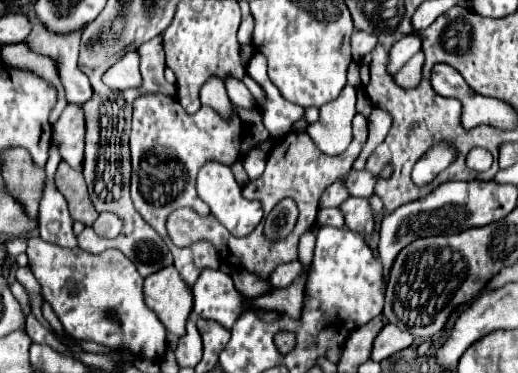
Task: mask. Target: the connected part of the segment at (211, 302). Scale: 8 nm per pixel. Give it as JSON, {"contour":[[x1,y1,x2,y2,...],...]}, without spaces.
{"contour":[[215,268,201,270,193,284,193,296,193,314,207,320,217,320,225,328,231,328,239,314,249,310,249,306,245,306,245,296,235,290,231,276]]}

